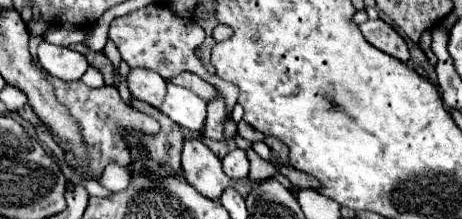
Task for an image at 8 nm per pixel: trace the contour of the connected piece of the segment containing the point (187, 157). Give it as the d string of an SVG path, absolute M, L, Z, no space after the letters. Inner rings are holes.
M198 139L184 141L184 177L186 181L204 197L218 201L226 187L236 187L236 191L248 195L250 187L258 181L232 179L222 171L220 159Z

